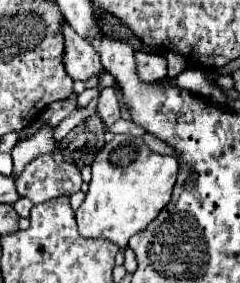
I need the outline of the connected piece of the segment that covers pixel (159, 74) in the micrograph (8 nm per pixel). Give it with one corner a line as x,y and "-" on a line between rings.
136,51
136,65
138,65
140,79
146,83
160,81
166,77
166,59
162,55

